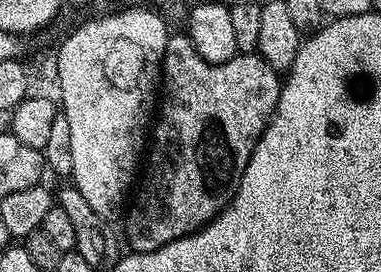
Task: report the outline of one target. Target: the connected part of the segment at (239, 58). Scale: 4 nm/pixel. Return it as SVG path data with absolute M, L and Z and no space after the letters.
M172 32L168 36L161 66L163 102L157 105L158 117L145 157L147 174L127 213L125 241L131 244L130 252L157 251L157 247L165 247L177 239L188 237L190 233L196 233L203 226L211 224L214 217L230 205L241 183L241 175L245 175L245 167L275 113L280 88L280 74L269 67L269 63L265 63L258 52L238 52L225 63L209 63L197 55L186 32Z

